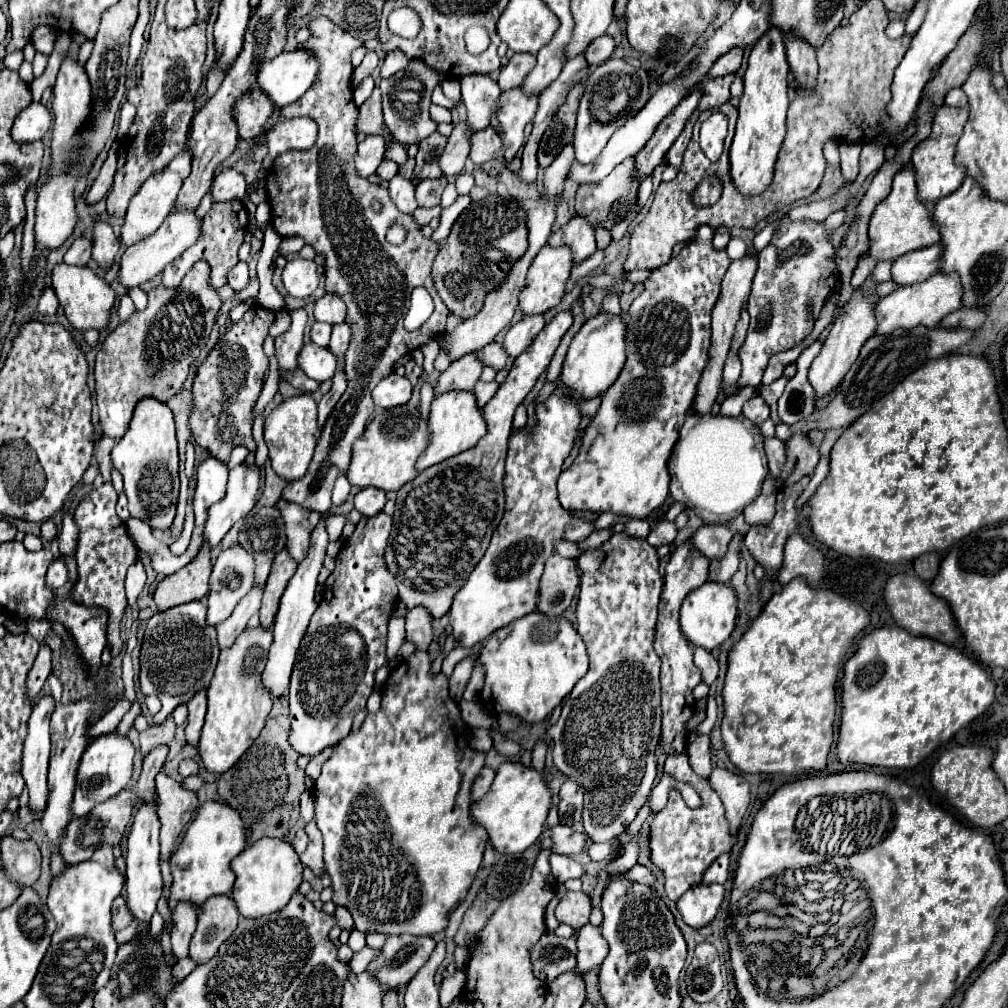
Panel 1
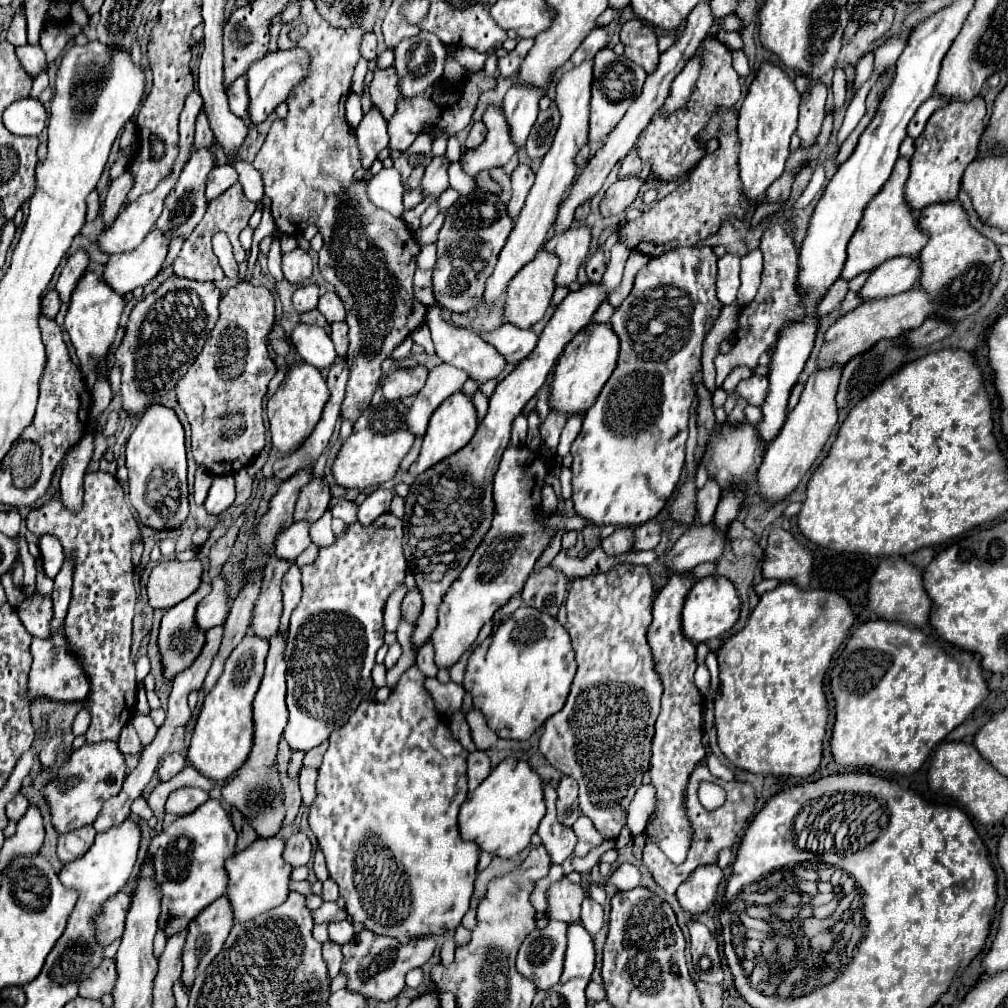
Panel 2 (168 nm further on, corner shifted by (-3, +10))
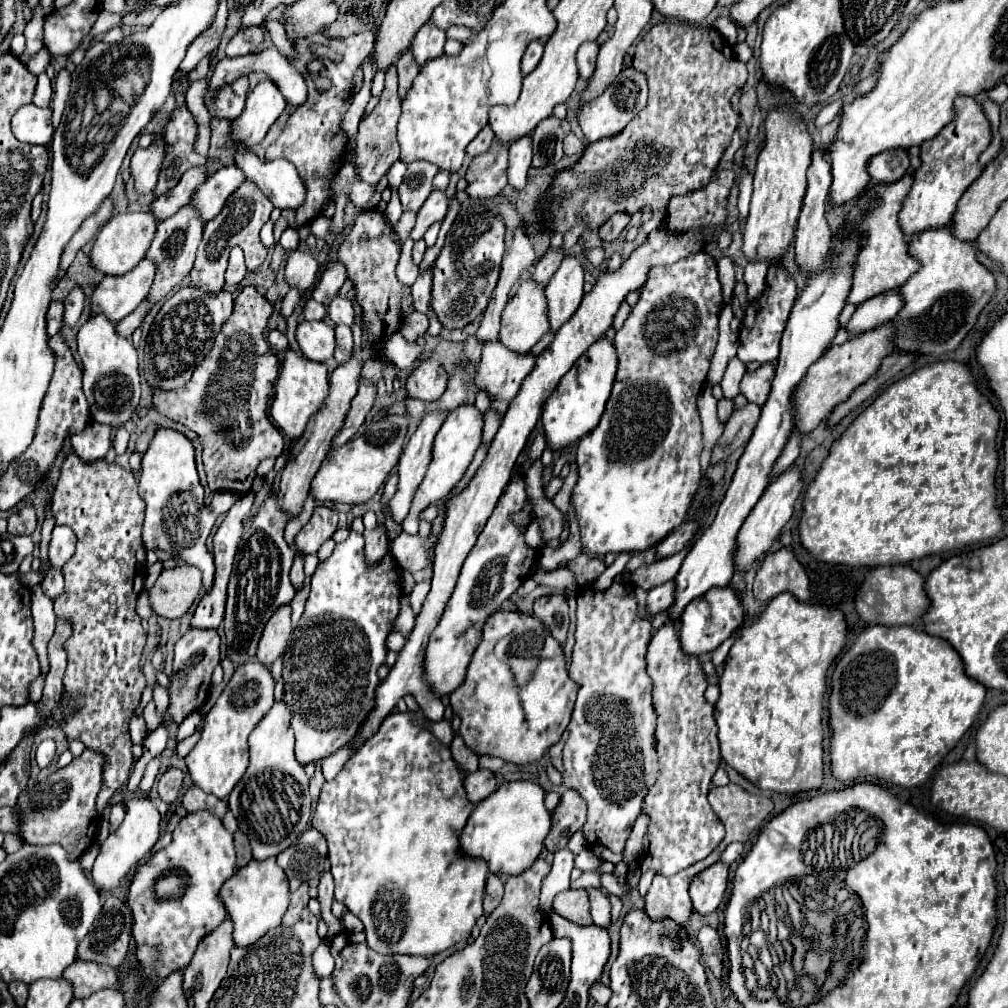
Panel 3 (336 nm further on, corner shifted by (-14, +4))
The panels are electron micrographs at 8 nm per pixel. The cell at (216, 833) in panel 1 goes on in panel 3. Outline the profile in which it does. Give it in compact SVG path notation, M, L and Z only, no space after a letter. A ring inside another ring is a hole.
M207 811L189 813L187 817L183 817L179 821L179 825L173 829L171 835L173 835L173 841L165 849L161 849L147 863L137 867L137 873L133 877L133 883L131 883L129 895L127 895L127 905L129 905L131 913L133 913L133 931L131 931L131 935L133 935L135 943L137 943L137 959L141 963L141 967L145 969L145 973L149 975L151 983L155 983L155 985L163 983L165 975L171 975L175 971L185 969L193 959L197 943L201 943L201 939L205 935L215 931L227 919L227 909L219 901L219 889L223 887L223 883L235 871L233 835L223 827L223 823L215 815L209 815ZM161 877L163 879L173 877L177 881L177 887L175 887L177 893L173 897L159 899L155 895L155 883Z

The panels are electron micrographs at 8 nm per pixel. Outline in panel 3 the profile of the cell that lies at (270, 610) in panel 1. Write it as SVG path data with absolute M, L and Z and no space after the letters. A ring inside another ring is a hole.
M283 605L275 611L267 627L263 629L257 649L257 661L263 663L265 667L271 667L273 661L283 655L289 635L291 635L291 607Z

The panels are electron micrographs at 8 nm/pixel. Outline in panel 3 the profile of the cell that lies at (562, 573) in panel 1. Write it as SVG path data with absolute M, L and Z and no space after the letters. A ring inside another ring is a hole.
M543 595L535 599L533 613L543 621L543 625L551 631L551 635L563 645L569 631L569 607L567 597L563 595Z

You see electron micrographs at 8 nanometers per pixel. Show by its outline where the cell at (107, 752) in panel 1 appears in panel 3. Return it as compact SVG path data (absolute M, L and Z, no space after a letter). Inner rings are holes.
M85 749L81 757L73 759L67 767L51 773L47 779L25 787L19 795L15 811L19 815L17 835L29 845L61 845L69 859L79 859L87 847L95 843L95 831L99 823L99 813L95 809L97 793L101 791L103 779L103 757L95 751Z

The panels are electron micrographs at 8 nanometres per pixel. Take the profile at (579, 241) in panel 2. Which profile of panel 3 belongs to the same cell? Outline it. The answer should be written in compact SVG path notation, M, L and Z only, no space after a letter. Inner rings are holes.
M565 257L561 267L555 271L553 279L545 287L547 299L547 317L549 331L555 333L563 323L571 319L571 315L579 309L583 299L583 267L581 259Z

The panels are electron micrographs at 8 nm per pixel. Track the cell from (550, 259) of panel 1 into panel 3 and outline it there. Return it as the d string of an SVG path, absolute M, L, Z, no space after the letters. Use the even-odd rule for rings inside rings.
M527 279L503 309L499 341L515 353L527 353L547 331L549 321L543 287Z

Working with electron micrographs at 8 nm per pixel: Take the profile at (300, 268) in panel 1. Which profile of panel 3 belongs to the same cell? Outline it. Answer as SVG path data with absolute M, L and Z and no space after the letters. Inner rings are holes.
M295 249L289 253L285 263L285 281L289 287L295 287L299 291L311 287L317 277L317 261L311 251Z

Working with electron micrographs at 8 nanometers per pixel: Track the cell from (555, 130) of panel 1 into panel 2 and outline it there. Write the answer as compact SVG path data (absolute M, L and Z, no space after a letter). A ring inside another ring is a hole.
M552 101L546 111L538 113L538 119L532 127L532 133L528 135L528 141L526 141L528 157L542 159L548 153L558 125L560 125L560 111L556 109L556 101Z

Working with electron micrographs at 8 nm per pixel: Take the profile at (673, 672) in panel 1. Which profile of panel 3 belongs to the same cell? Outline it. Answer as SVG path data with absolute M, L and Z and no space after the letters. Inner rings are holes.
M667 621L649 641L647 647L647 675L653 681L653 703L657 713L657 727L655 727L655 751L657 751L657 763L659 763L659 777L655 785L647 791L643 813L649 817L649 825L643 837L643 853L639 859L641 871L653 871L659 875L675 875L677 871L683 871L685 867L701 861L707 857L725 837L723 823L711 809L707 801L707 793L711 787L711 777L715 775L721 753L719 753L719 741L717 741L717 725L713 717L713 705L709 705L703 697L703 691L707 689L707 677L701 671L701 665L697 657L685 655L679 645L677 625Z

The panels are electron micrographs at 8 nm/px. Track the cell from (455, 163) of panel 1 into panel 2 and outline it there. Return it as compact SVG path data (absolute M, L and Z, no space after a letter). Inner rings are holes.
M444 155L432 159L422 179L424 195L440 195L442 191L448 189L448 167L450 167L450 161Z

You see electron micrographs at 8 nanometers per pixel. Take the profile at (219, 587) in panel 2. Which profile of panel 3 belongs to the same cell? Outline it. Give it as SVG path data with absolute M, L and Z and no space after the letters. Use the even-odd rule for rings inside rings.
M189 629L177 643L175 643L175 657L173 657L173 679L169 687L169 707L165 711L165 717L175 721L177 725L191 713L199 711L203 707L207 695L209 695L209 685L211 685L211 675L215 665L219 663L219 633L217 631L205 631L205 629Z

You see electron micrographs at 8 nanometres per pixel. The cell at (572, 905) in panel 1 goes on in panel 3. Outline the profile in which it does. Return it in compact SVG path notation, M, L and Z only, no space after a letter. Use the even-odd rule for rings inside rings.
M567 889L553 899L553 911L577 925L591 925L589 899L585 889Z

